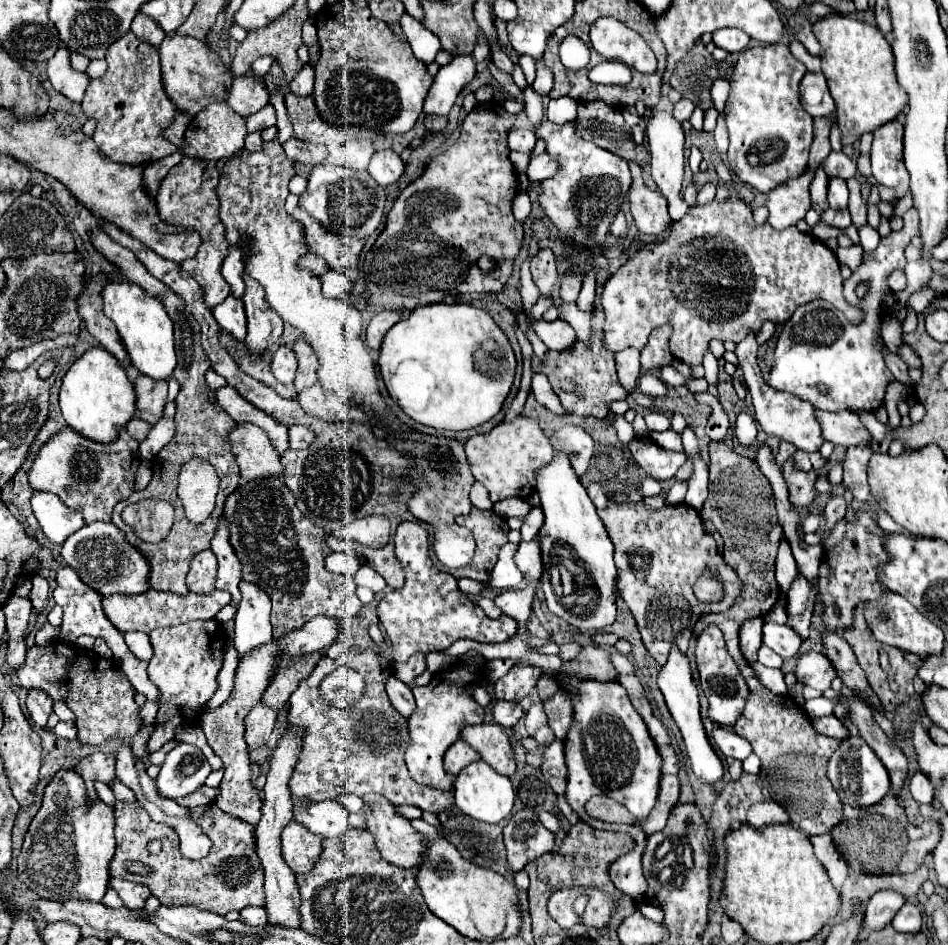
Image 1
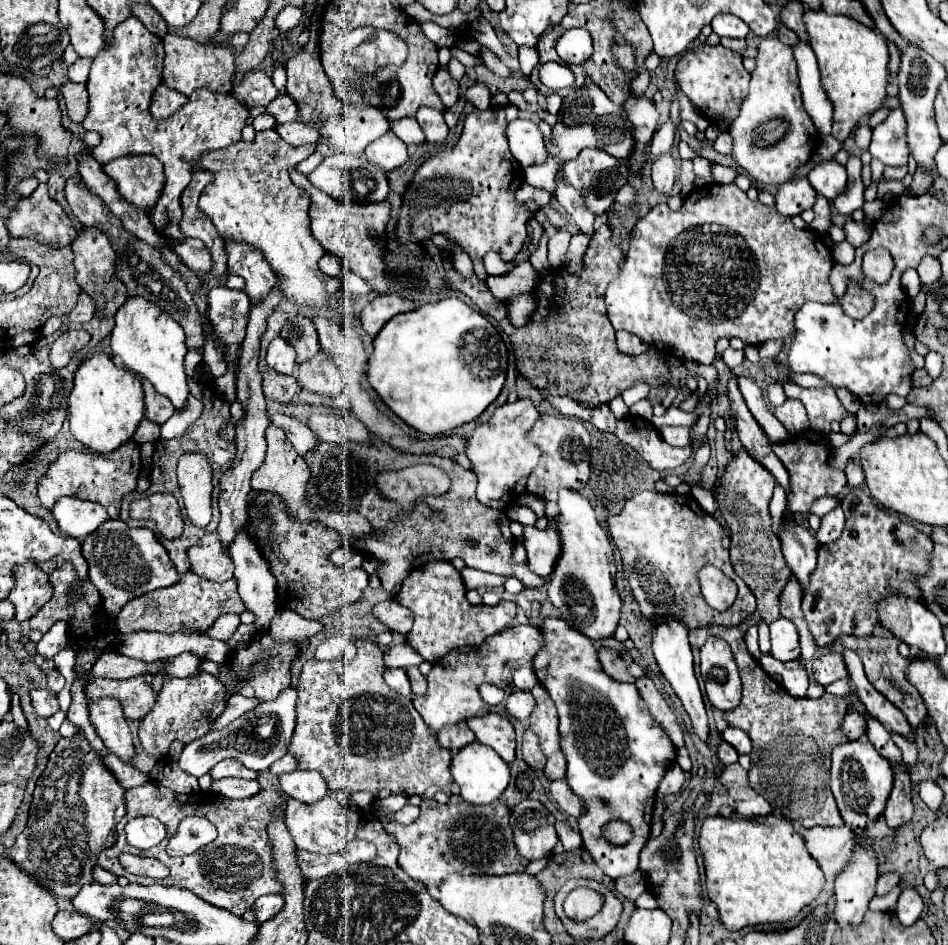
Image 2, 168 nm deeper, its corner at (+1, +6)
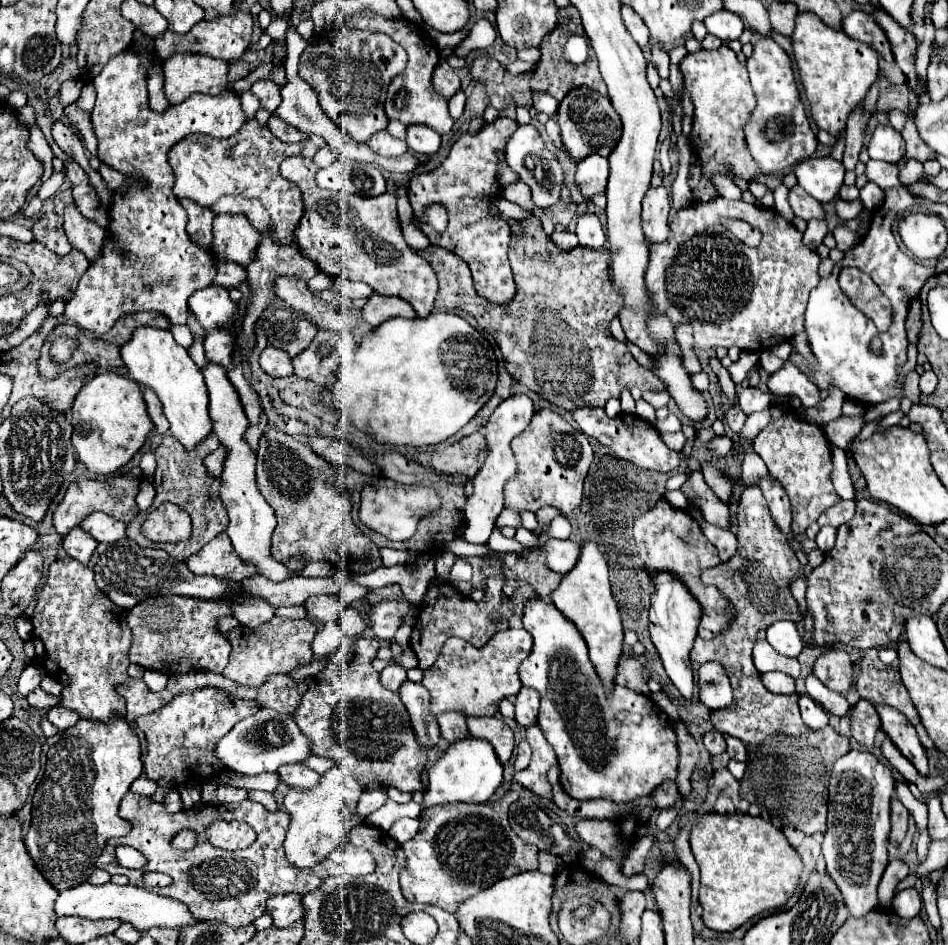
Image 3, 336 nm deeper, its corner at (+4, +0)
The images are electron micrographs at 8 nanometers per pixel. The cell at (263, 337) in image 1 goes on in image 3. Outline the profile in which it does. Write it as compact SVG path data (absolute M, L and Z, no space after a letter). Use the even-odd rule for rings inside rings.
M216 215L214 217L214 253L220 259L232 259L246 267L256 253L260 233L246 215Z

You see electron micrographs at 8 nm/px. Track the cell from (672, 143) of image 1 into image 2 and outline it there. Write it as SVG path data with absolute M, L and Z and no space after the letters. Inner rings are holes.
M671 151L663 153L657 161L653 161L651 177L653 177L653 185L659 193L671 191L671 187L675 183L675 177L677 177L677 163L675 163Z

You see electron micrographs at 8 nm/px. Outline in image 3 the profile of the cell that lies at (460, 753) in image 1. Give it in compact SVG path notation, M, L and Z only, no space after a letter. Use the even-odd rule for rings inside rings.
M448 711L438 715L438 723L440 723L440 733L444 745L450 745L454 741L460 741L464 737L468 737L468 729L466 729L466 715L458 713L458 711Z

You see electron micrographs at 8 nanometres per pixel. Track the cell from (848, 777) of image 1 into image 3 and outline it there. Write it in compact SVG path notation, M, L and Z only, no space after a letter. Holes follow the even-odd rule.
M852 749L834 763L828 799L828 829L822 855L826 869L844 893L852 917L862 917L878 905L878 883L888 865L890 801L894 793L892 769L868 749Z

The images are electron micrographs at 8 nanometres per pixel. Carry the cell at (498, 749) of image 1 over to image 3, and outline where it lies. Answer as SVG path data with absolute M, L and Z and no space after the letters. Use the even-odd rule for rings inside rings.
M468 717L468 733L488 739L502 763L508 763L514 749L514 733L500 717Z

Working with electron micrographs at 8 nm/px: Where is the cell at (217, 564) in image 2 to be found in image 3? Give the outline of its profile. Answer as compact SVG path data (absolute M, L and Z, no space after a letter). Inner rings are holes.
M226 531L218 533L198 553L190 555L186 559L186 565L196 575L212 573L216 577L232 577L232 581L242 581L258 575L258 569L252 563L248 565L236 555Z

